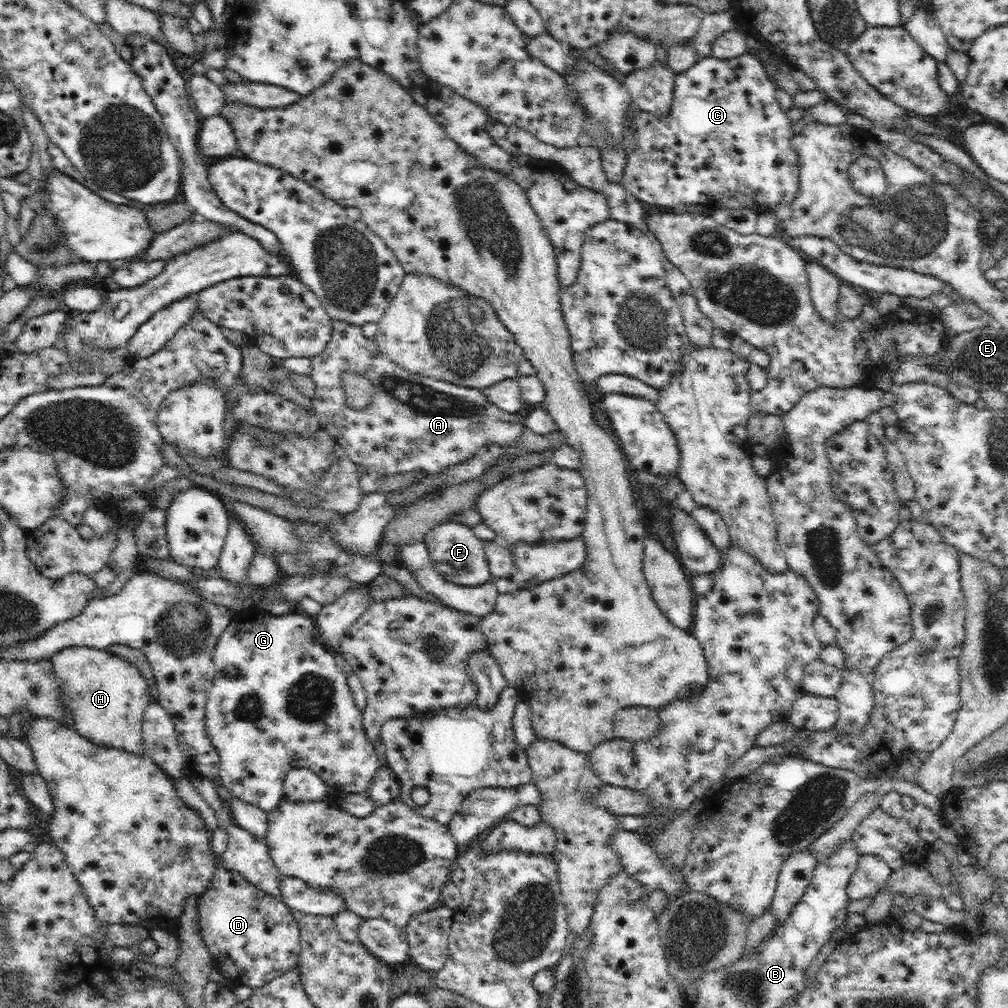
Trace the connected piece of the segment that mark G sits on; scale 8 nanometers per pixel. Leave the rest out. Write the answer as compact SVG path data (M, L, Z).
M256 606L239 610L239 612L234 613L230 624L226 626L226 630L218 638L214 648L213 663L215 664L215 676L205 704L205 725L208 736L211 738L212 744L220 757L219 779L222 780L222 785L228 788L231 798L258 805L266 813L276 809L276 805L285 798L282 794L283 782L288 771L292 769L292 765L290 765L292 764L292 758L299 760L300 767L310 769L316 773L316 776L320 777L325 784L343 789L346 794L369 790L370 786L372 786L372 779L379 767L375 744L368 740L363 727L363 711L355 703L346 675L337 665L335 654L328 650L316 635L316 621L313 617L294 612L274 616L263 607Z

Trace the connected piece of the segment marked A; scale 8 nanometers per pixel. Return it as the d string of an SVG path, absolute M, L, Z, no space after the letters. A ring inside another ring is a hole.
M340 320L333 321L332 338L330 338L330 341L331 342L328 342L328 346L326 346L326 350L310 359L310 368L312 369L310 370L310 376L312 376L315 384L315 395L312 400L313 410L315 411L315 415L319 418L319 423L322 428L326 429L330 435L332 435L332 438L336 440L337 445L343 449L345 454L347 454L347 457L352 460L354 464L358 464L365 468L366 473L360 477L359 482L360 490L364 494L376 491L379 485L378 480L384 475L389 476L401 472L412 472L414 470L426 470L428 473L440 473L444 471L447 466L466 461L470 457L475 456L484 444L494 443L498 444L500 447L511 447L519 442L522 432L524 432L524 418L518 418L516 413L506 412L505 410L498 408L495 404L492 404L481 389L457 386L450 382L443 382L431 377L424 377L420 374L404 371L400 365L396 365L395 362L392 362L385 354L381 353L375 338L364 337L363 329L360 325L352 325ZM345 372L356 372L357 374L364 376L370 383L372 383L372 385L374 385L375 393L372 395L368 406L365 406L361 411L353 409L345 401L343 387L341 386L341 378Z

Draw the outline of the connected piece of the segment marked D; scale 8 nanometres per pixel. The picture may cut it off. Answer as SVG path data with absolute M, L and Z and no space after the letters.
M218 862L212 882L199 896L197 905L200 933L212 955L214 967L228 972L235 985L246 984L256 989L272 980L274 976L287 973L294 965L298 965L301 933L291 908L280 897L270 896L256 888L256 885L252 885L240 873L228 870Z

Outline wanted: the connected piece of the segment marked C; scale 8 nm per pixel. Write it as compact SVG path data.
M749 51L734 58L716 58L716 57L700 57L694 66L688 68L684 72L678 72L675 76L673 104L667 116L654 116L652 113L646 113L638 108L637 112L632 116L632 124L630 131L636 139L636 150L627 153L627 161L625 170L620 182L630 194L634 195L638 200L642 201L646 207L652 210L654 206L682 206L683 204L701 204L710 211L725 208L751 208L756 212L766 212L770 210L774 204L784 204L791 206L798 194L799 168L798 157L791 140L794 138L792 133L792 122L782 111L780 104L775 97L775 89L777 84L771 76L769 67L757 55Z

